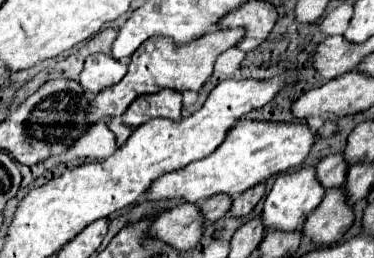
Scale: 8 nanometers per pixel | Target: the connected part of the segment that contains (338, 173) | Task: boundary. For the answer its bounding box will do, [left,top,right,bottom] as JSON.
[317,152,349,188]

